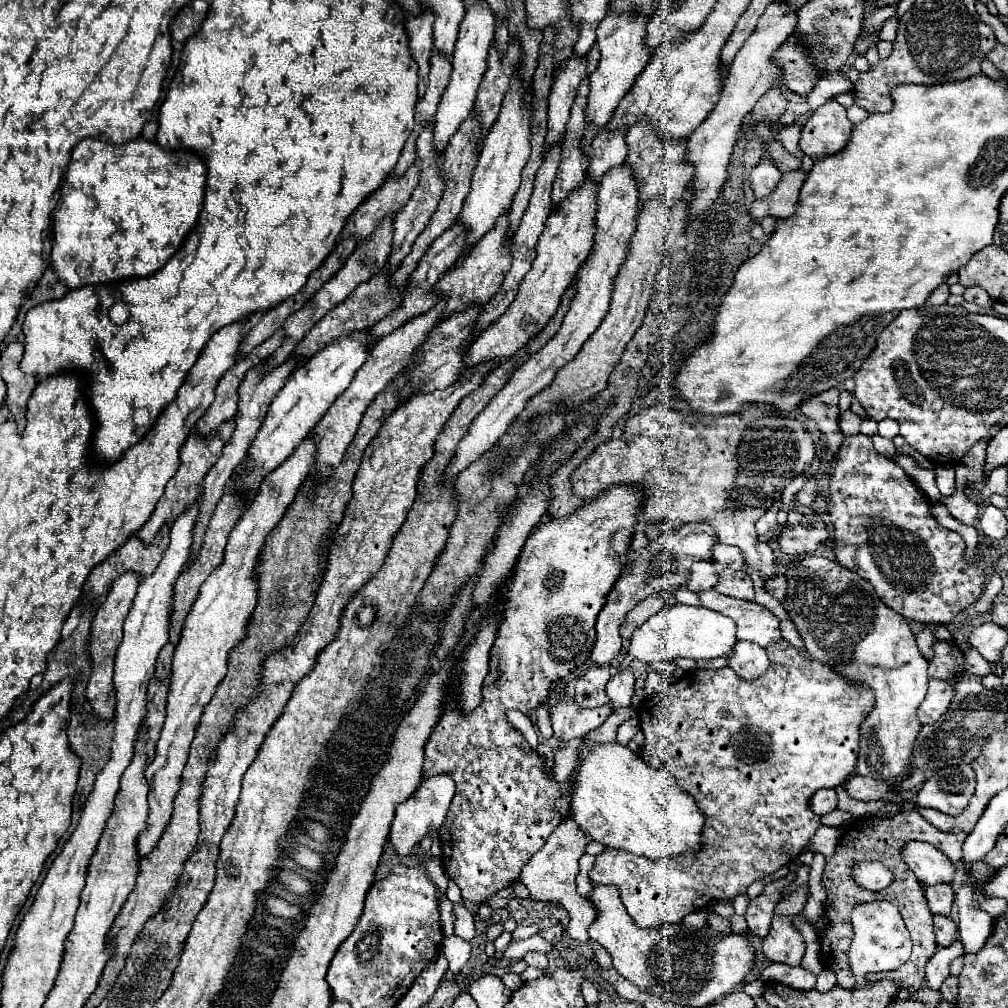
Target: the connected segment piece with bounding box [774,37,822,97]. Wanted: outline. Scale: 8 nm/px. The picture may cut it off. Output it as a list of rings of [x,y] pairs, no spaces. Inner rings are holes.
[[[790,37],[774,53],[774,63],[782,67],[782,83],[802,97],[806,97],[822,77],[818,69],[810,63],[808,51],[794,37]]]

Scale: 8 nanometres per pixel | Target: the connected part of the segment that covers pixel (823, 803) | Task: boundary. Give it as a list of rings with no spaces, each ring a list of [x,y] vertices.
[[[822,789],[816,791],[810,799],[810,809],[816,811],[816,815],[826,815],[836,809],[836,791],[834,789]]]

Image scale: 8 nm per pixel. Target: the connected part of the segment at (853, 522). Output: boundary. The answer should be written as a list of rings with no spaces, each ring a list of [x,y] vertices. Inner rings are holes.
[[[844,437],[834,475],[830,477],[828,503],[828,515],[834,523],[834,551],[838,563],[870,581],[882,603],[886,603],[892,611],[898,611],[904,619],[920,621],[924,625],[948,625],[962,609],[980,597],[988,577],[988,567],[980,559],[972,565],[964,561],[964,539],[942,527],[930,515],[928,497],[910,481],[906,471],[894,459],[876,453],[870,437]]]

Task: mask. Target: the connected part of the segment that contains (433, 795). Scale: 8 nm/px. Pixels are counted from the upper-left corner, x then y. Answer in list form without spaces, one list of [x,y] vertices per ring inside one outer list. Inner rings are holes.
[[[440,773],[436,777],[424,779],[422,785],[418,787],[418,791],[408,801],[404,801],[402,805],[396,807],[396,815],[394,815],[392,829],[390,829],[390,843],[392,843],[392,847],[400,855],[410,855],[412,849],[416,847],[416,843],[420,843],[424,835],[436,833],[442,827],[452,797],[454,797],[454,781],[450,779],[450,775]]]

